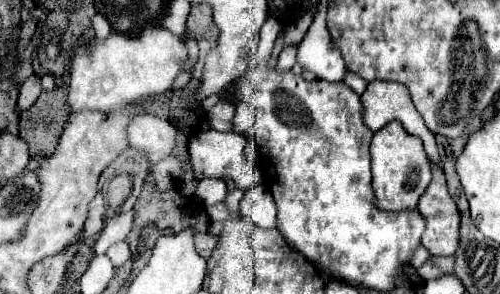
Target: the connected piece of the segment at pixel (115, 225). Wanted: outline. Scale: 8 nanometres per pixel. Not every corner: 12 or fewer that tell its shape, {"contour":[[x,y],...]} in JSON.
{"contour":[[121,213],[107,219],[95,253],[123,241],[131,231],[133,213]]}

